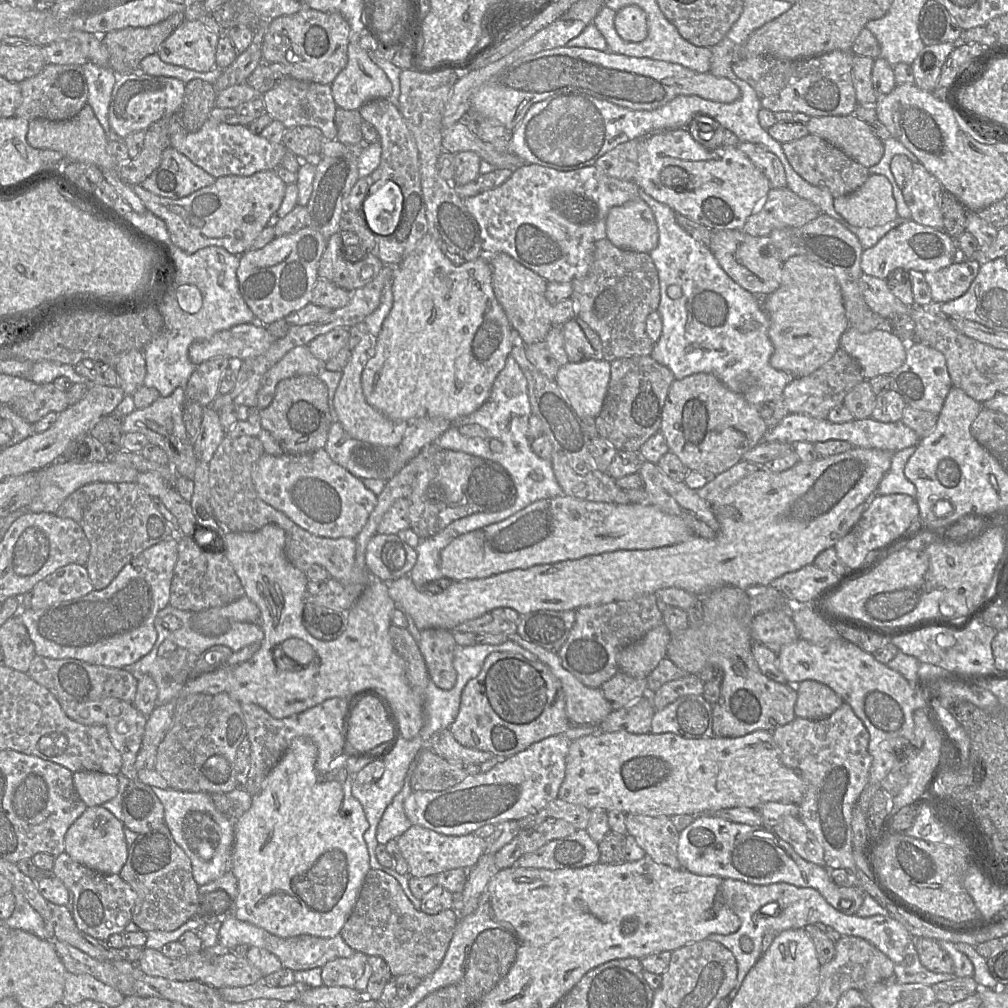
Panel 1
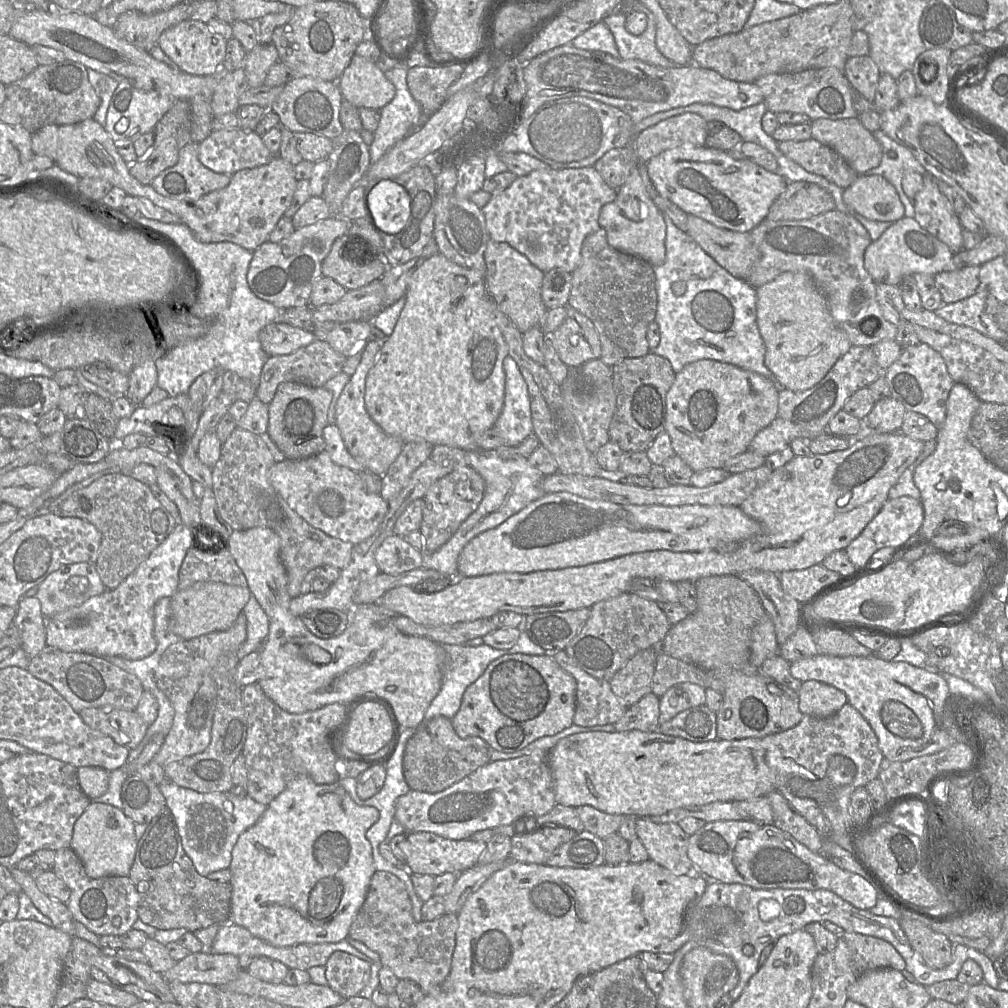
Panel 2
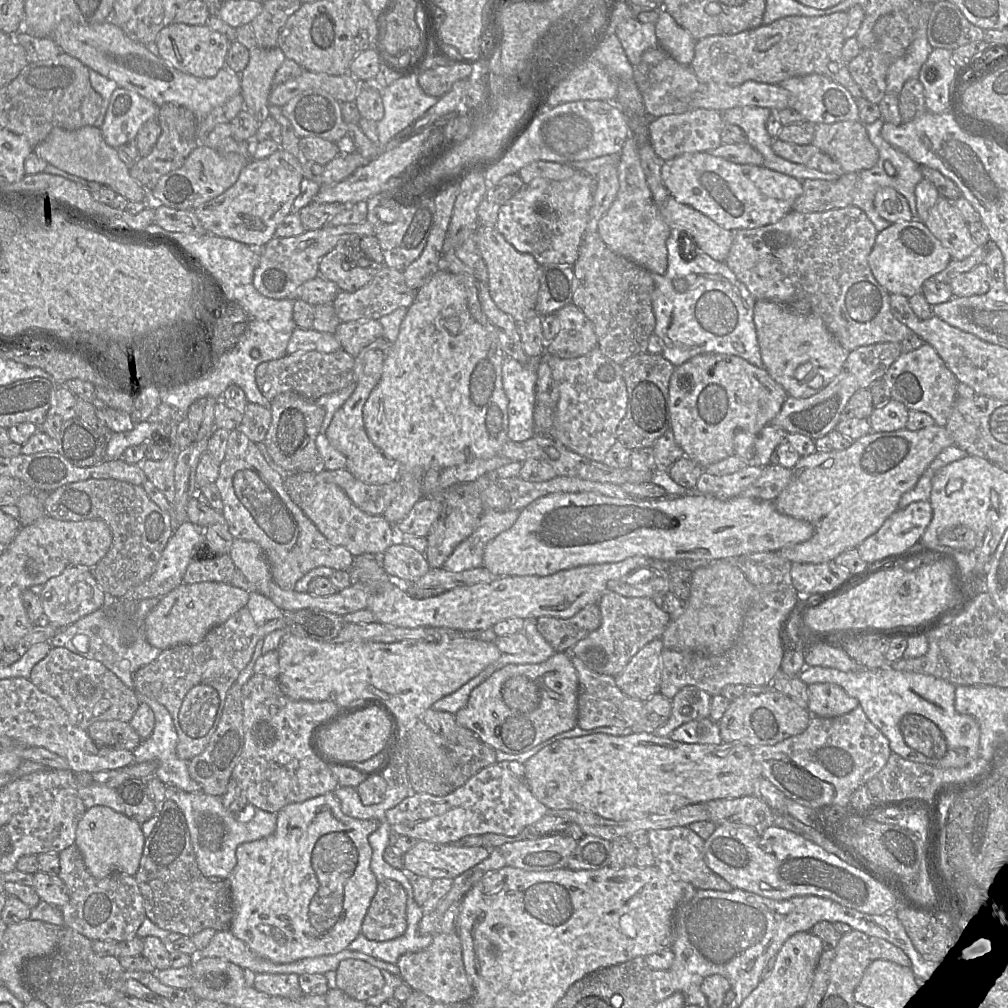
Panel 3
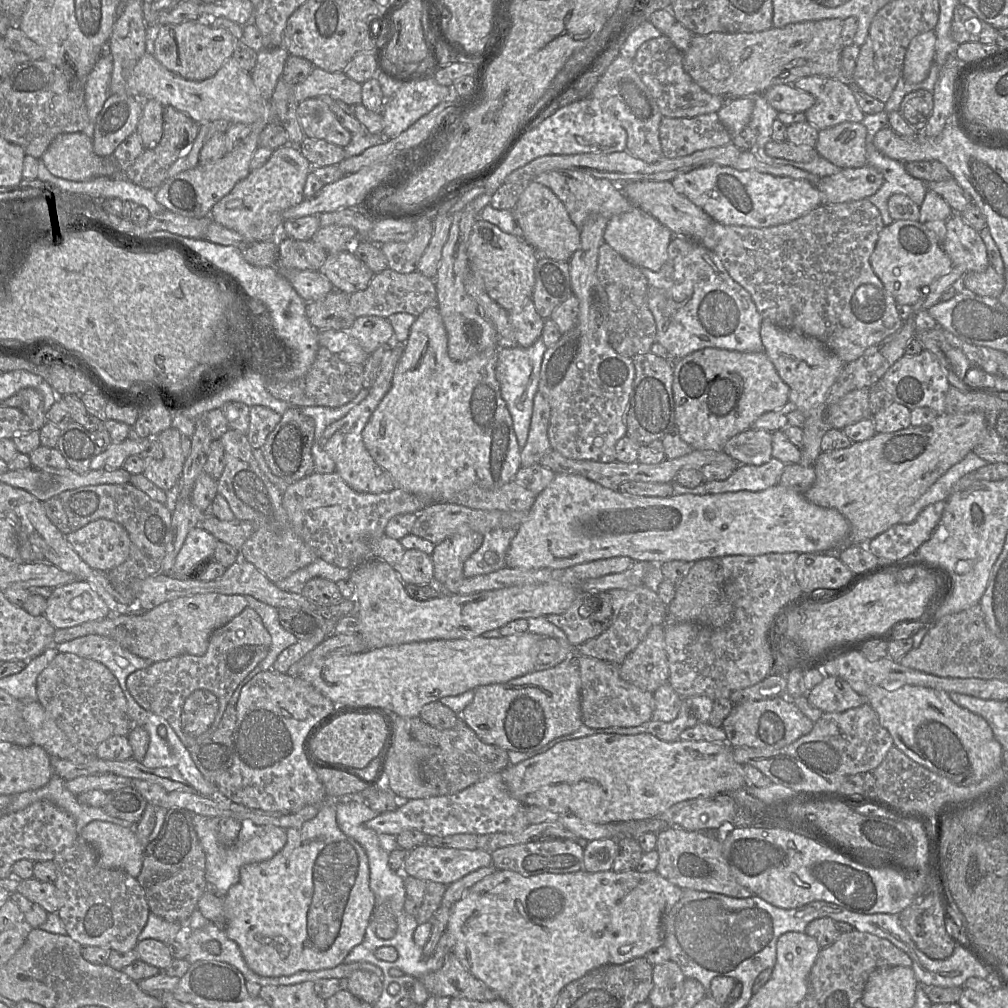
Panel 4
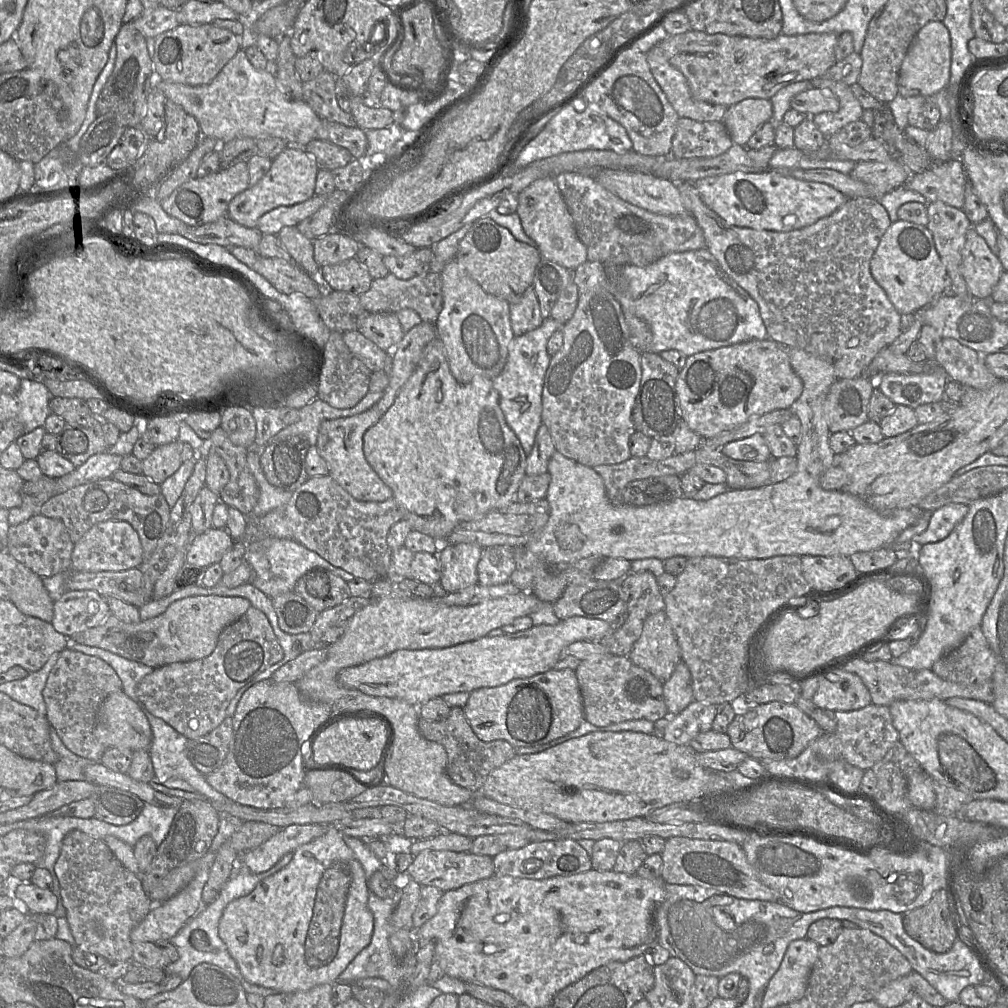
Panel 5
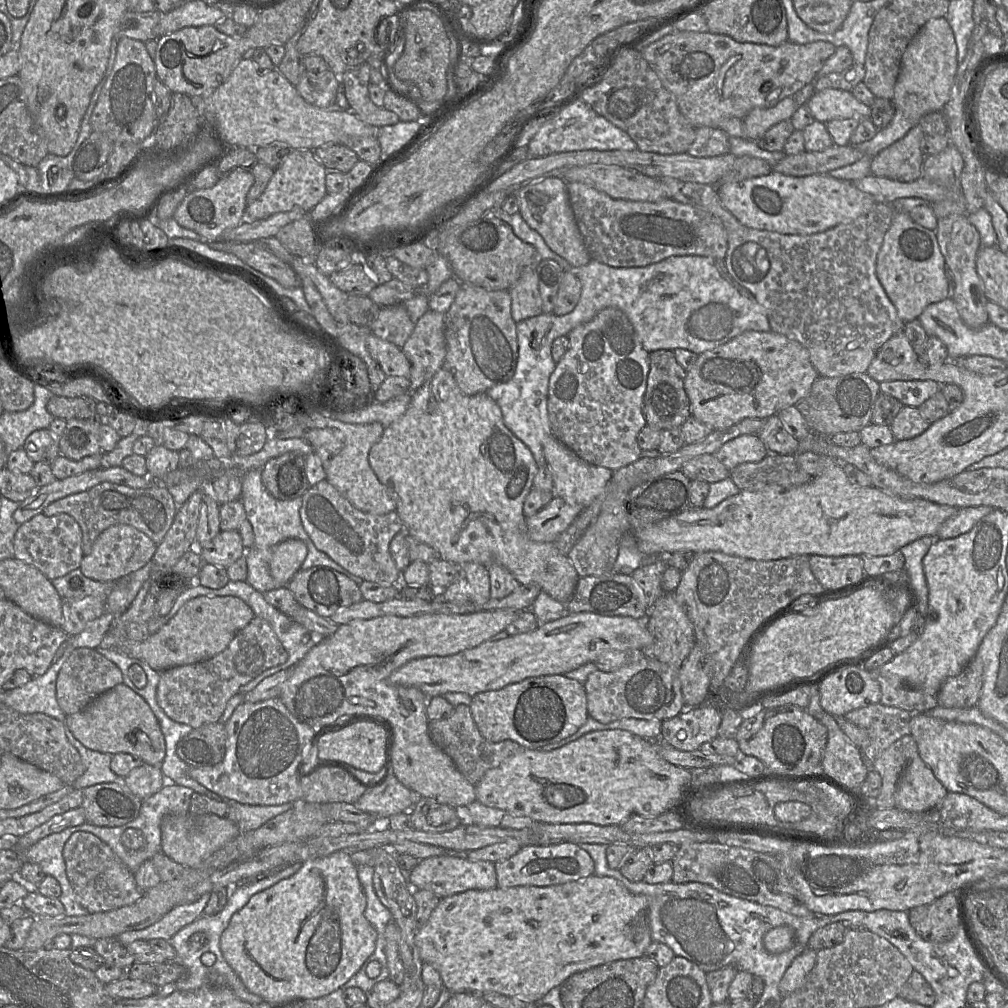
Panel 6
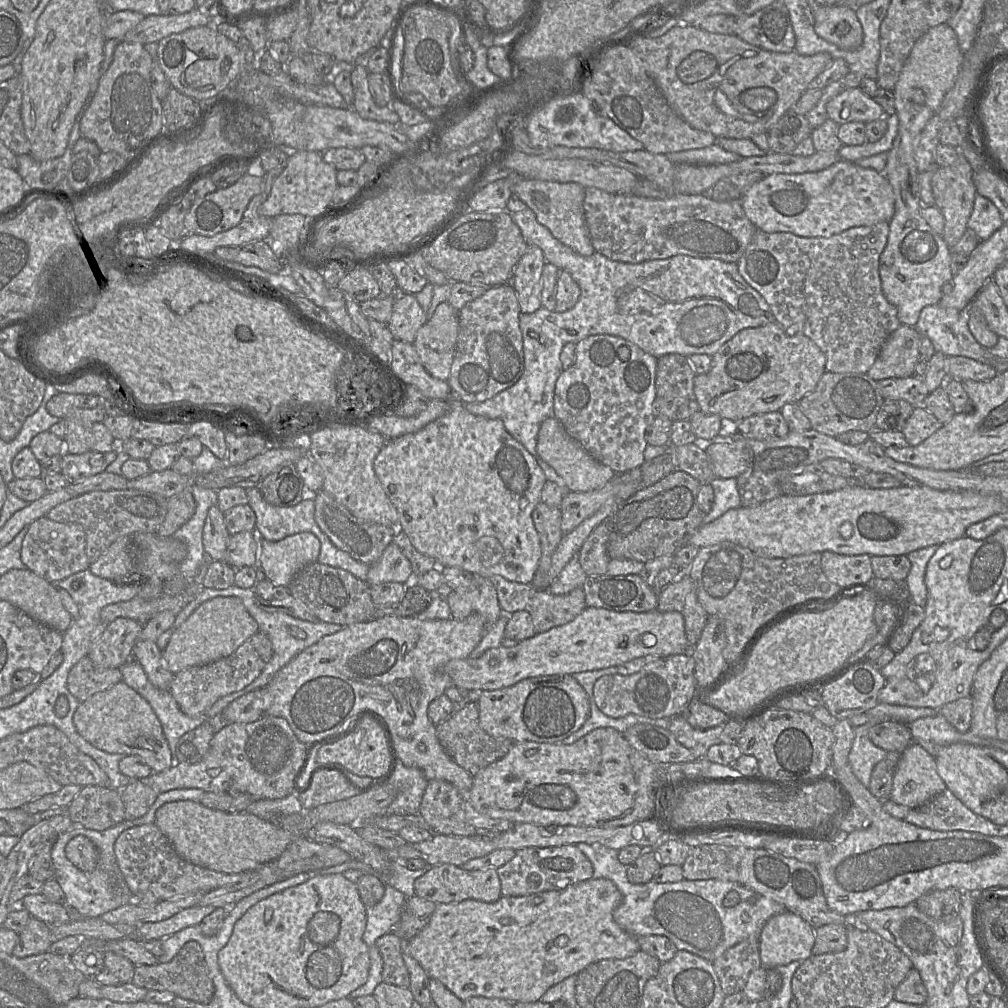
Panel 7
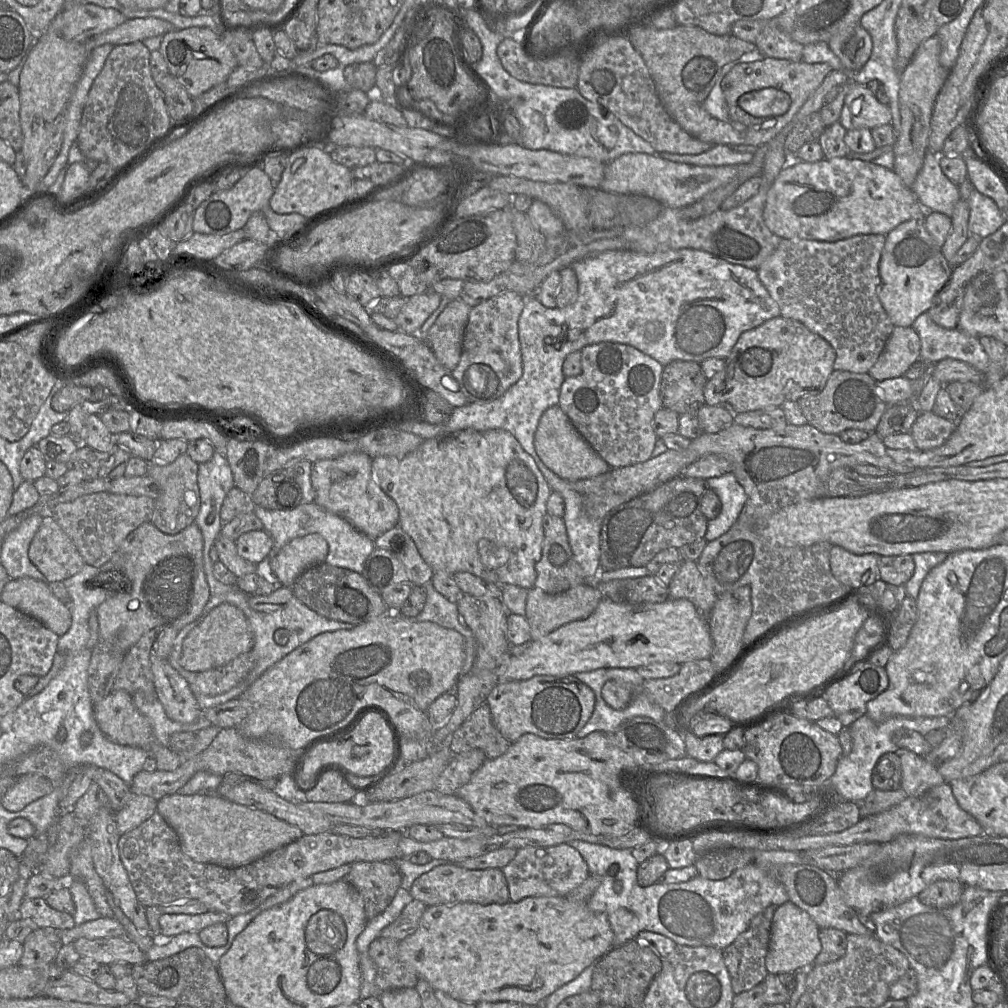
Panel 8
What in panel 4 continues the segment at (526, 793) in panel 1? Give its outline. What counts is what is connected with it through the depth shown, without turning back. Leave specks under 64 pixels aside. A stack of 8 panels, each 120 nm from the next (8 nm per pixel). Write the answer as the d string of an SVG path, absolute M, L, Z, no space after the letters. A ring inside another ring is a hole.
M496 772L455 794L403 800L397 810L380 813L366 822L366 827L378 834L394 836L405 830L417 830L429 837L446 837L455 834L483 835L496 832L515 833L529 825L526 811L527 806L507 790L501 772Z

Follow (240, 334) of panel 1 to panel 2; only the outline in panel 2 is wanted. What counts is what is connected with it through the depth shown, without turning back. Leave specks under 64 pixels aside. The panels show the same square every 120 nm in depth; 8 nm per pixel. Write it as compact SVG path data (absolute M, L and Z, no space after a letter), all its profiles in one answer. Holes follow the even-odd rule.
M282 322L269 324L259 333L262 349L269 357L291 354L318 339L312 332Z

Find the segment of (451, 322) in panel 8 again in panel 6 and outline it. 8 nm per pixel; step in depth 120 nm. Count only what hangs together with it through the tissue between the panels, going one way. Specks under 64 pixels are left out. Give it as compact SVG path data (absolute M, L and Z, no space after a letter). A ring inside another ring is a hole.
M428 310L401 348L409 360L409 392L416 391L443 367L446 356L445 315Z

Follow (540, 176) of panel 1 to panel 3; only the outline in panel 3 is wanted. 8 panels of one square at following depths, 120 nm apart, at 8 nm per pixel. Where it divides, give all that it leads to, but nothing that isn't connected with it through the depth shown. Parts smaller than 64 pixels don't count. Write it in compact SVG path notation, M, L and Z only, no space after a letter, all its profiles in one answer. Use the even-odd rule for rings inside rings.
M577 173L562 181L533 179L500 206L495 228L518 252L532 255L540 266L573 266L586 233L594 186L595 177L586 173ZM540 203L547 203L554 213L539 214L537 208Z

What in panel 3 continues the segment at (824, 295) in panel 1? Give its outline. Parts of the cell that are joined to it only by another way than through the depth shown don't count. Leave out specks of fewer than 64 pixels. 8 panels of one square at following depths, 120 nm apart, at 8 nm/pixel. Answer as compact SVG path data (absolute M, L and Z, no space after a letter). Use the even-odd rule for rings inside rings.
M756 300L754 323L764 369L794 398L809 398L826 387L839 374L850 353L837 341L822 319L807 310L768 300Z

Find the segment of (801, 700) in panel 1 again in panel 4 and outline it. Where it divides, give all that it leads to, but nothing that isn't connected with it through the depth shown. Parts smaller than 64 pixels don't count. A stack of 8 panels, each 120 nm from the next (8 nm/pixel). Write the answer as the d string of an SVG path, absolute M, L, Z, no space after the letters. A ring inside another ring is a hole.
M826 676L808 692L807 698L823 713L841 713L867 703L846 681L835 676Z

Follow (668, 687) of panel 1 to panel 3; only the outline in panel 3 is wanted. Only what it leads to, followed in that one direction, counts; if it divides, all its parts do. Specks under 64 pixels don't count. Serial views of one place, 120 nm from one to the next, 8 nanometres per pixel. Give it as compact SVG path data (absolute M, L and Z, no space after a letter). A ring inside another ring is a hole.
M695 686L683 687L671 699L671 715L654 735L668 737L675 729L693 720L710 717L712 696Z

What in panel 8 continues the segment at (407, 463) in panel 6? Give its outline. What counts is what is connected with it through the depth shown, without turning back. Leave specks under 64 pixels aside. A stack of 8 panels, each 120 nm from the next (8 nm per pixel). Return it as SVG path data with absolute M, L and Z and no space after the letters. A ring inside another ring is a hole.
M469 429L445 434L440 437L424 440L416 450L403 458L380 456L372 459L372 471L378 485L398 506L398 525L413 539L421 557L434 573L444 572L452 576L457 572L469 572L498 585L512 584L527 590L534 587L537 577L536 564L541 559L544 539L542 521L547 513L546 502L552 489L538 469L533 457L523 450L520 443L509 432L501 429L487 431Z

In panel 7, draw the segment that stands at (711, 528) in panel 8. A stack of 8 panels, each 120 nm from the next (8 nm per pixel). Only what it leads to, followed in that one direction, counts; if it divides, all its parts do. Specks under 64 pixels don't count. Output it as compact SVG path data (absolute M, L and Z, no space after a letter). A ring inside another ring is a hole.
M715 478L709 484L714 491L714 503L709 513L704 516L703 525L709 524L730 509L741 507L741 500L737 488L737 478Z

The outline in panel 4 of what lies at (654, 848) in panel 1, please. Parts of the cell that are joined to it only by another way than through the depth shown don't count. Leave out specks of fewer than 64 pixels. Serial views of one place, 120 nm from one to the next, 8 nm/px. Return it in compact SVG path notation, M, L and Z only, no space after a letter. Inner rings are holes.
M670 827L657 834L656 851L659 855L656 871L682 890L706 891L734 898L748 898L754 895L732 875L722 854L720 840L709 838L698 831Z

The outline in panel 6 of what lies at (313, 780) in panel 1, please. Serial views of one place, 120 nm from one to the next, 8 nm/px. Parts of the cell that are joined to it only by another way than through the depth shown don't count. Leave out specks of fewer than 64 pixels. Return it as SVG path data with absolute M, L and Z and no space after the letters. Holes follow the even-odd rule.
M339 851L324 858L308 860L301 864L301 868L291 877L280 880L270 888L254 894L244 907L232 915L220 937L220 949L224 959L239 976L245 987L272 1007L296 1000L321 998L344 986L375 950L377 932L365 917L366 904L367 899L359 881L358 869L350 854Z

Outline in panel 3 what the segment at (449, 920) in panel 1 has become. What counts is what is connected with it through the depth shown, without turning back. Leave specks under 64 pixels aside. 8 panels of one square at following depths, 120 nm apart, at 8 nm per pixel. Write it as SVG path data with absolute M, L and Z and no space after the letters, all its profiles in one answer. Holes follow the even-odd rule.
M392 879L378 882L376 893L361 925L361 934L373 941L400 937L406 930L406 893ZM434 933L427 948L401 955L396 965L403 982L433 1002L448 1005L468 1001L474 995L473 986L464 969L461 942L456 933Z

